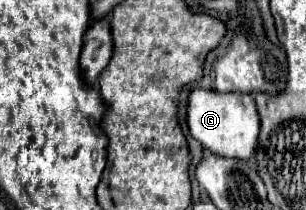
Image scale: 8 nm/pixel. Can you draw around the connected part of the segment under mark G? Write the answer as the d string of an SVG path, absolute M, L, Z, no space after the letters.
M193 88L187 98L187 126L191 136L217 156L239 160L249 160L255 156L259 114L249 94L221 94L215 90Z

